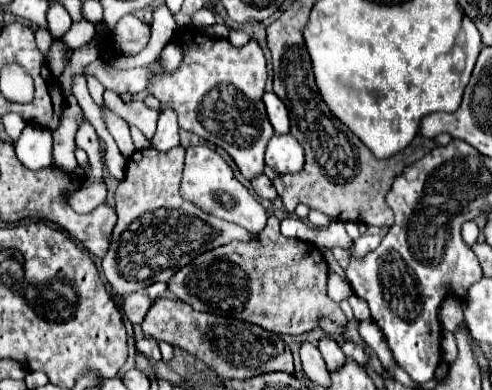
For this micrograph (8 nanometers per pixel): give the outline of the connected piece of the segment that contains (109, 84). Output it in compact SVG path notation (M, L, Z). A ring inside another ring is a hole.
M99 59L95 63L91 63L85 73L95 75L105 85L105 89L111 89L115 93L123 93L123 91L141 93L141 91L145 91L149 87L151 77L155 75L147 65L119 71L117 67L103 65L103 61L99 61Z

